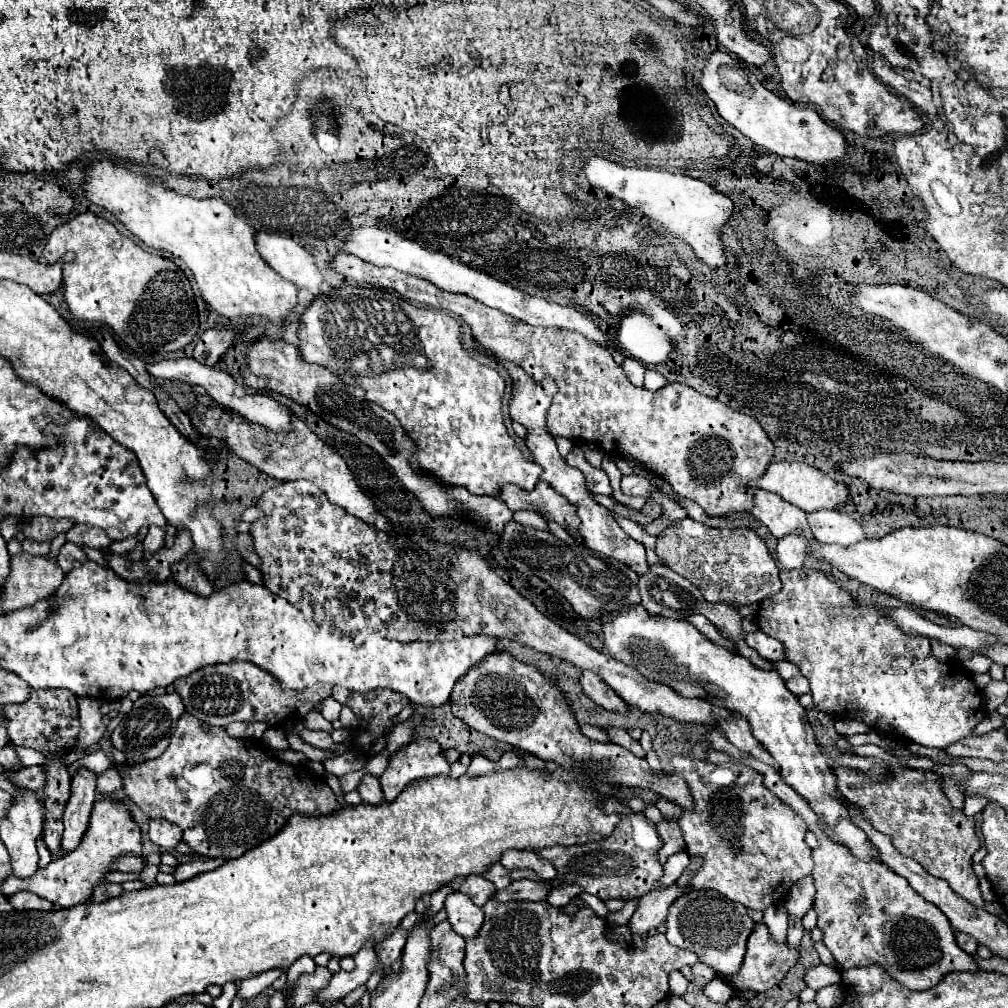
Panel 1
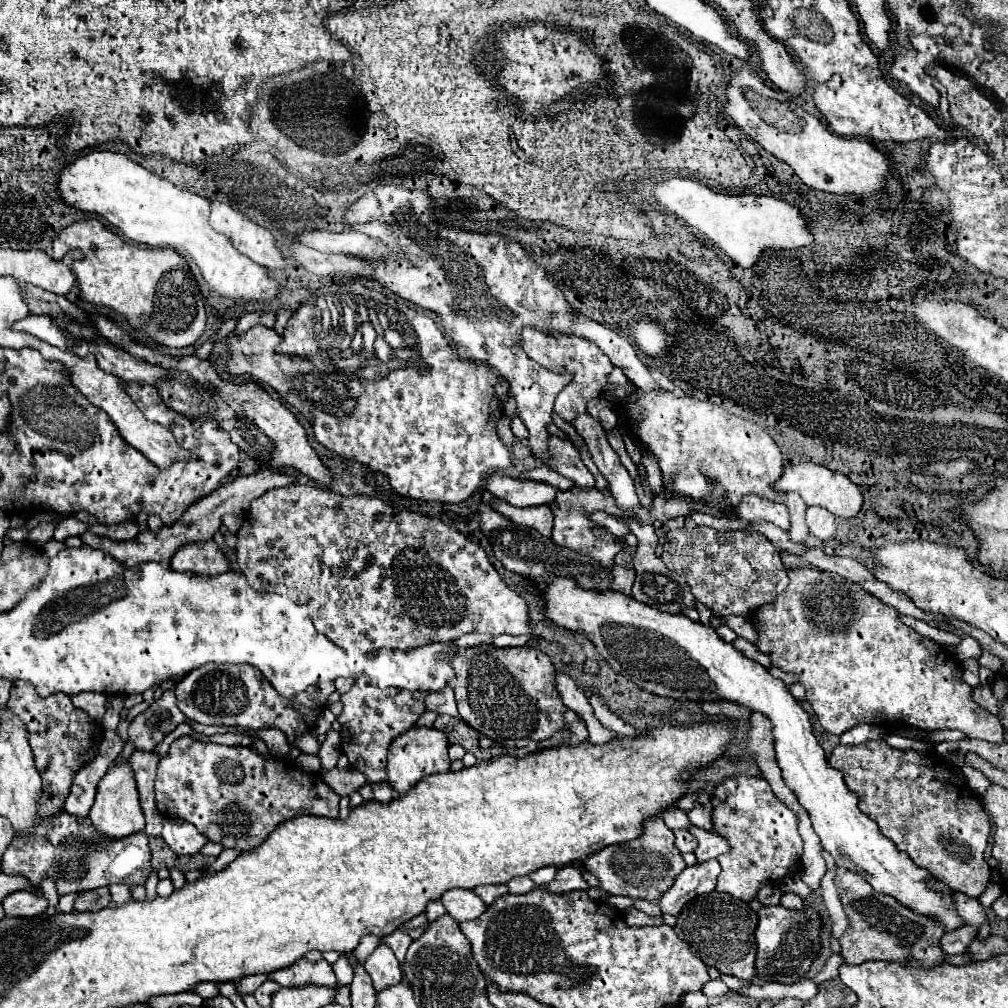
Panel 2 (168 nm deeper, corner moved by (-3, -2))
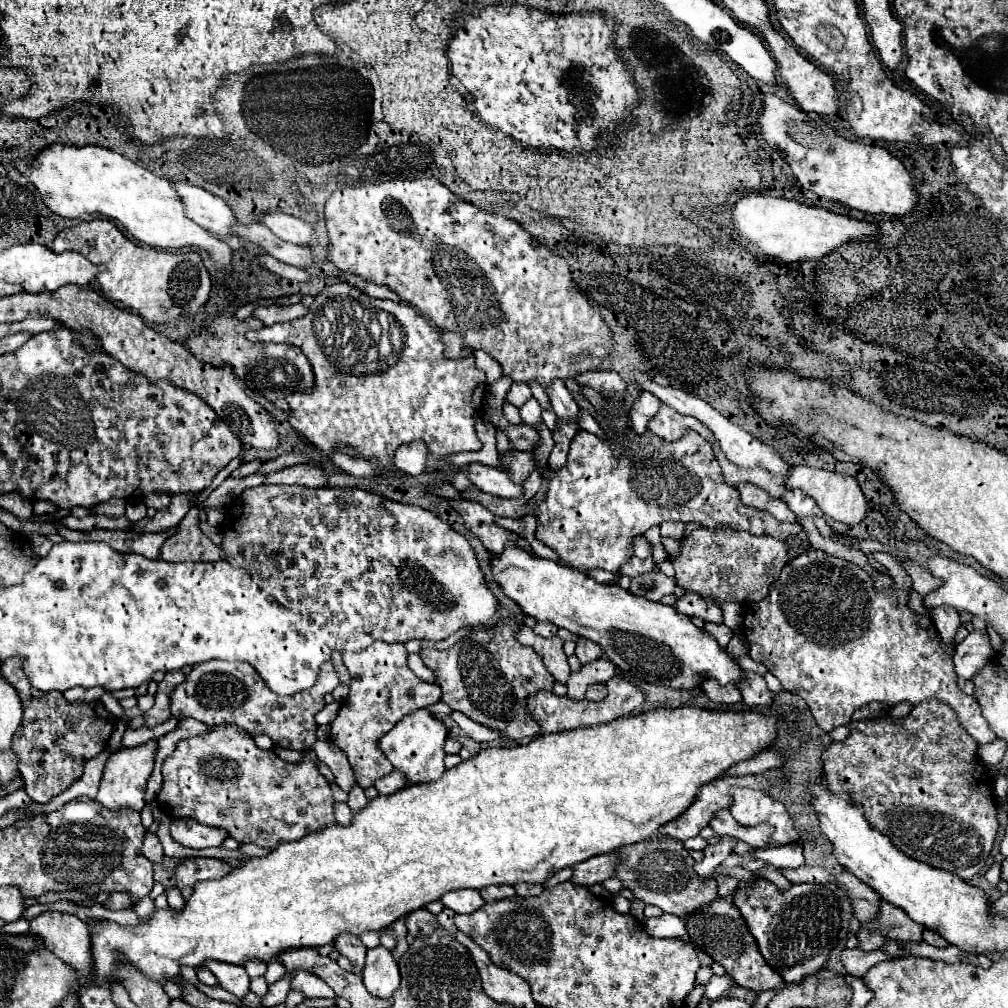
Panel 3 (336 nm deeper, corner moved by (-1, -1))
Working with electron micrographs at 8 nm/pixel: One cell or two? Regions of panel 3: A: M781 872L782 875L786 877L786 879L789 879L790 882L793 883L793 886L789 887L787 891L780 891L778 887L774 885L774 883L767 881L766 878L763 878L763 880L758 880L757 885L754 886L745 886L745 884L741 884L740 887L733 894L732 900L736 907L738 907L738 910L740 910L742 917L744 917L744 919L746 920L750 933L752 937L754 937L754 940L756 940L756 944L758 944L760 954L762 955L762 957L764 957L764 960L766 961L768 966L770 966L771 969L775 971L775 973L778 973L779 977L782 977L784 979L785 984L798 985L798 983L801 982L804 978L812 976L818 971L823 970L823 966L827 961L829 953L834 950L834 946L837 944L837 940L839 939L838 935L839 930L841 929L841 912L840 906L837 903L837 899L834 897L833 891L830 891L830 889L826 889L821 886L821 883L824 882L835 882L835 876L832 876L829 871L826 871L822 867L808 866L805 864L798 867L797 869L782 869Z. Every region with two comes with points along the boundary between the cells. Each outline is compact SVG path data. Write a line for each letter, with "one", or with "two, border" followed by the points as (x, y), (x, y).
A: two, border (793, 884), (803, 882), (820, 884)

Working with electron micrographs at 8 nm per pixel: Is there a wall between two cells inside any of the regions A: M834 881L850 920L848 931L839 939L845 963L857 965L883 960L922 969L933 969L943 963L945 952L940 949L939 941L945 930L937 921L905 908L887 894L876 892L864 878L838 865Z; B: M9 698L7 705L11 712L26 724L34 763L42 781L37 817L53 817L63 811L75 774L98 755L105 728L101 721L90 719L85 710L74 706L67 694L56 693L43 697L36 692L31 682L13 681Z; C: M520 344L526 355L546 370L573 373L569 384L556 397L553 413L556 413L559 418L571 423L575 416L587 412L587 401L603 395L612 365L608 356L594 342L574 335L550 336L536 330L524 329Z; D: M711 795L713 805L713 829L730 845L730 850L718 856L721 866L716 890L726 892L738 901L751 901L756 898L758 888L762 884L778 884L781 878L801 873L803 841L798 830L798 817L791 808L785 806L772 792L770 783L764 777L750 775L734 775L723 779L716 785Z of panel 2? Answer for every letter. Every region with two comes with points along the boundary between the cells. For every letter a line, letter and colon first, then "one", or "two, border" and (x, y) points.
A: one
B: one
C: one
D: one

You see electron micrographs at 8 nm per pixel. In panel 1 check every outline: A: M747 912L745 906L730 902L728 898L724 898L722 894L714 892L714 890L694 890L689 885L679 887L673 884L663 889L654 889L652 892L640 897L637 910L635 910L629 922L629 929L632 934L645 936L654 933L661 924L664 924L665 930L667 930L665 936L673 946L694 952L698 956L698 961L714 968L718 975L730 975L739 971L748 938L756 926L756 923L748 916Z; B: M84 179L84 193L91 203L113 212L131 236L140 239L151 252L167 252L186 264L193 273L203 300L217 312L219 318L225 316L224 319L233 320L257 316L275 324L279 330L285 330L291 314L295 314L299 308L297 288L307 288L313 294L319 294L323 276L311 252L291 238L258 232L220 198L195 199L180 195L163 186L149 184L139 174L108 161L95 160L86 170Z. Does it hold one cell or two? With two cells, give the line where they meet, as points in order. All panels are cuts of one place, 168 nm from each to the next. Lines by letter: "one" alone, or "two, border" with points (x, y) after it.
A: two, border (692, 889), (679, 895), (670, 904), (663, 920), (664, 923)
B: two, border (258, 232), (255, 236), (255, 246), (258, 253), (278, 273), (297, 287)

